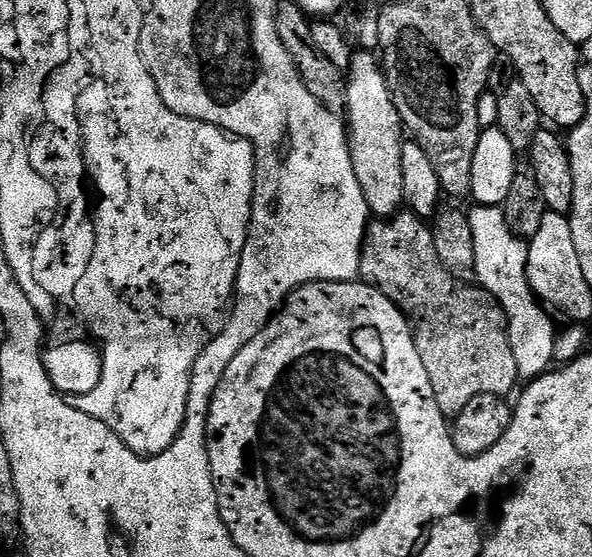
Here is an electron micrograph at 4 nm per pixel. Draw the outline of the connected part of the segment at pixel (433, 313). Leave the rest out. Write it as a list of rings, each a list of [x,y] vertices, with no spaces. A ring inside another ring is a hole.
[[[400,211],[391,217],[372,220],[363,236],[359,275],[366,284],[381,290],[408,318],[417,322],[419,353],[434,383],[435,398],[447,418],[454,419],[465,403],[469,403],[469,399],[477,399],[477,395],[488,393],[501,397],[510,394],[515,384],[520,384],[515,348],[507,336],[502,312],[482,288],[458,281],[444,267],[437,253],[432,226],[424,218],[410,211]]]

